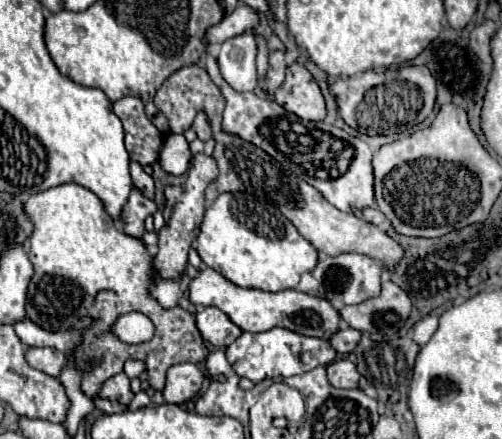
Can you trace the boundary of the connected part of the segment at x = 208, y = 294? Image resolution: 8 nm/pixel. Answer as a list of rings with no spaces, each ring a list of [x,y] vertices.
[[[205,267],[191,281],[189,299],[195,305],[205,305],[205,307],[213,305],[213,307],[225,309],[225,313],[229,313],[229,319],[241,331],[251,331],[251,333],[269,331],[273,327],[285,327],[285,329],[301,333],[301,335],[331,339],[339,331],[339,321],[341,321],[339,311],[323,297],[307,295],[307,293],[301,293],[295,289],[287,289],[287,291],[279,291],[279,293],[267,293],[261,289],[243,289],[209,267]]]

